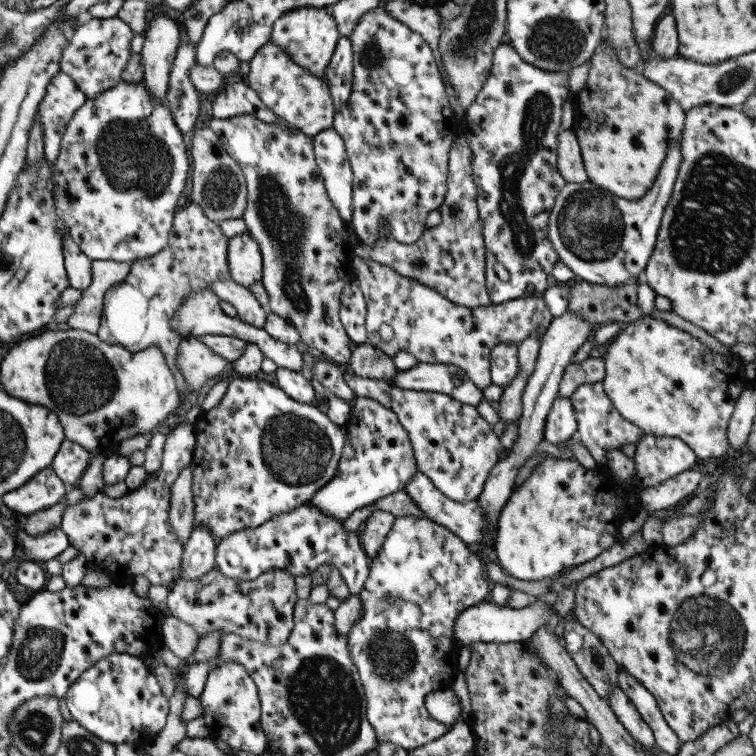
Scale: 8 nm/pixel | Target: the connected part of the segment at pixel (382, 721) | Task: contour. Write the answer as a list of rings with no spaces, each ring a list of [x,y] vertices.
[[[397,516],[394,518],[393,526],[391,526],[389,533],[385,535],[385,540],[381,548],[379,548],[379,552],[370,559],[367,578],[365,579],[363,588],[357,594],[361,601],[362,611],[346,634],[350,654],[349,658],[351,658],[351,662],[353,662],[353,666],[357,671],[366,700],[366,717],[375,731],[378,743],[393,743],[407,751],[412,748],[419,748],[422,744],[427,744],[427,742],[439,738],[450,729],[448,726],[437,722],[437,720],[428,715],[424,705],[424,698],[426,694],[434,690],[448,688],[454,681],[454,676],[462,672],[458,664],[460,646],[454,641],[452,628],[454,620],[460,612],[479,602],[489,601],[489,592],[492,583],[489,583],[486,579],[484,565],[485,562],[482,562],[472,547],[460,538],[457,538],[453,533],[447,531],[444,527],[434,524],[426,520],[426,518],[415,518],[415,516]]]

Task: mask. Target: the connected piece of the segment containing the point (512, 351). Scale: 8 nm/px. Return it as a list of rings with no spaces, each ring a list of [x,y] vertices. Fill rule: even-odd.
[[[496,344],[488,355],[489,382],[502,388],[517,376],[519,363],[516,344]]]

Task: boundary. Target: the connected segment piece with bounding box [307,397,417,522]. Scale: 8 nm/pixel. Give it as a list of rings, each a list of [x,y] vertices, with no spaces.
[[[355,397],[350,403],[349,421],[342,429],[346,435],[345,448],[335,474],[307,502],[337,522],[345,521],[355,509],[404,489],[417,470],[407,433],[399,425],[396,415],[381,407],[379,402]]]

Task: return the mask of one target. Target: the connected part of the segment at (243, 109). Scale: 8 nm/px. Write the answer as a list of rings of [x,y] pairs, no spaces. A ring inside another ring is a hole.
[[[235,81],[217,90],[212,104],[213,115],[228,119],[240,114],[252,114],[261,122],[274,123],[278,116],[269,110],[257,96],[257,93],[245,83]]]

